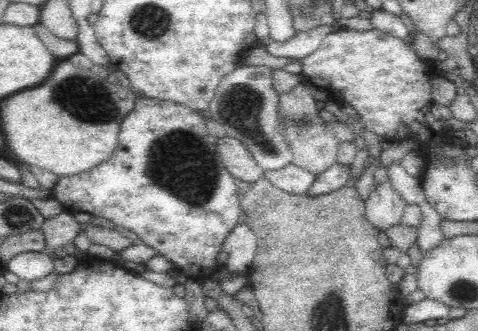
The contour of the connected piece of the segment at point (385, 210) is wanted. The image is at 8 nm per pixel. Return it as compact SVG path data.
M389 179L375 185L364 202L365 218L378 231L385 231L390 226L400 223L408 202L401 199Z

